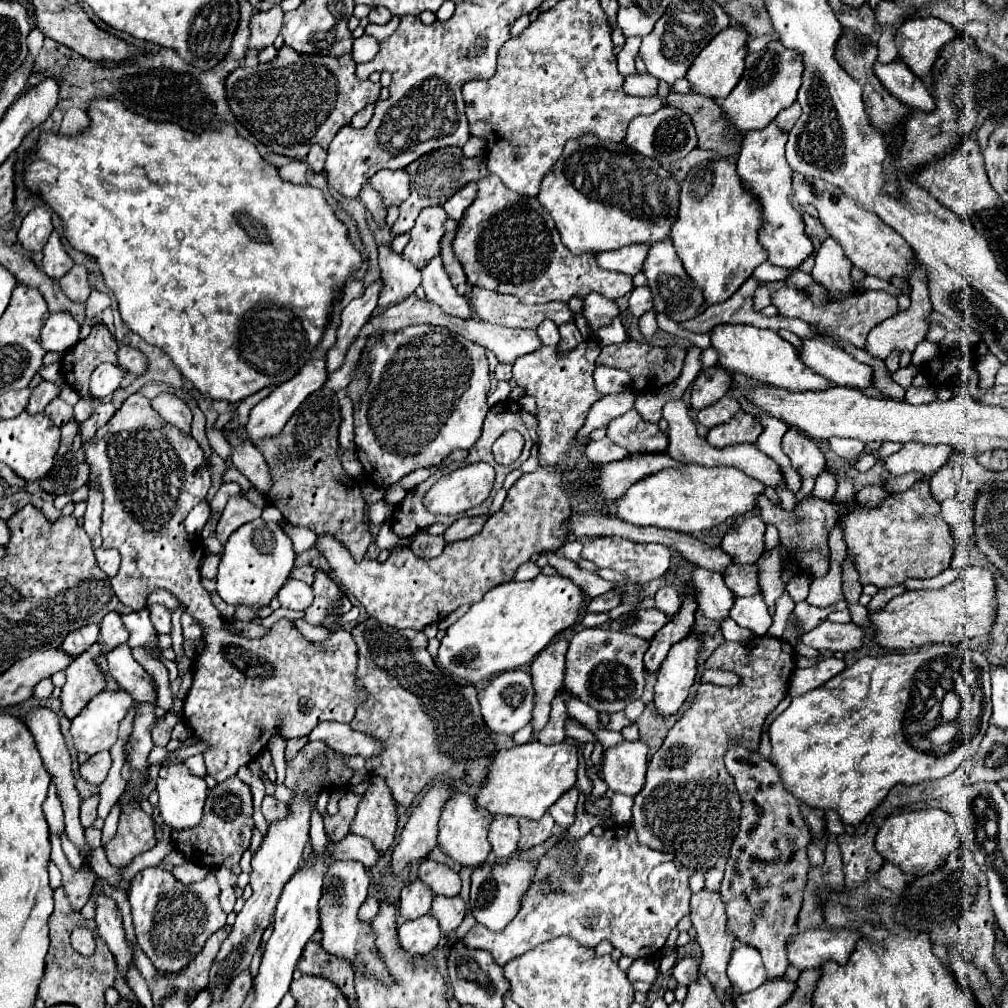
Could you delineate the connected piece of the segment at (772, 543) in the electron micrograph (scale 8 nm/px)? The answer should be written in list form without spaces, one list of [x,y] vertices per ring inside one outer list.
[[[771,524],[766,525],[766,532],[764,536],[764,544],[766,550],[771,550],[780,544],[779,533],[775,526]]]

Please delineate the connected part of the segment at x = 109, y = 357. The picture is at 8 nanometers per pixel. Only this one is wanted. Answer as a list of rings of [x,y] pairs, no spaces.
[[[103,324],[93,326],[91,334],[63,356],[63,380],[73,386],[81,394],[81,398],[91,398],[87,388],[91,372],[101,362],[117,364],[117,348],[117,342],[111,338],[109,330]]]

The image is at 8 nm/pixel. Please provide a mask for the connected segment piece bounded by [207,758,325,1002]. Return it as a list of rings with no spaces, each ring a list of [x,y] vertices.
[[[317,758],[313,762],[313,766],[309,770],[305,770],[305,774],[299,780],[299,788],[297,788],[297,796],[289,802],[289,810],[287,810],[287,818],[281,822],[275,822],[269,826],[267,838],[263,840],[261,848],[253,854],[253,872],[251,872],[251,888],[253,888],[253,896],[245,902],[243,910],[237,914],[237,920],[231,928],[231,934],[225,938],[225,942],[221,944],[221,950],[217,952],[211,972],[209,972],[209,984],[207,990],[211,994],[213,1002],[219,1002],[223,992],[227,990],[227,986],[231,984],[231,980],[241,974],[243,970],[249,968],[251,958],[261,942],[261,936],[265,932],[265,928],[271,922],[273,910],[277,906],[277,898],[281,896],[281,890],[285,886],[285,882],[289,882],[289,878],[295,874],[297,866],[303,860],[303,848],[309,840],[309,818],[311,818],[311,804],[309,800],[303,796],[303,792],[315,792],[321,790],[321,778],[325,774],[325,758]]]

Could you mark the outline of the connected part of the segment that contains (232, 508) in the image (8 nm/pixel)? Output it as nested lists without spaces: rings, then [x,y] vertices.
[[[235,494],[229,498],[225,510],[221,512],[221,518],[217,522],[217,538],[221,540],[221,544],[227,542],[227,538],[243,524],[255,520],[261,516],[261,510],[251,504],[243,494]]]

